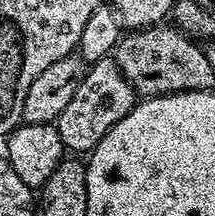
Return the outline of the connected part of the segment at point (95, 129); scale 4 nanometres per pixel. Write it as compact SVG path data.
M109 56L91 63L78 84L78 92L74 92L70 104L62 108L62 116L58 116L54 123L58 136L62 136L65 151L92 151L100 143L102 136L106 136L106 132L110 132L110 128L114 128L114 124L118 124L122 116L136 107L137 101L137 92L126 80L126 76L122 76L115 57Z

